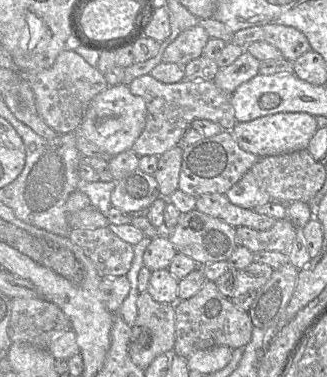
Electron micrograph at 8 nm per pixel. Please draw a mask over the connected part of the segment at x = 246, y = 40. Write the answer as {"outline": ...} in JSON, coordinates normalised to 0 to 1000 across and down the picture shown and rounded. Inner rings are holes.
{"outline":[[[847,64],[780,69],[725,82],[713,90],[709,114],[755,125],[774,111],[817,111],[865,146],[865,154],[899,164],[920,146],[951,133],[936,95],[914,80]]]}

